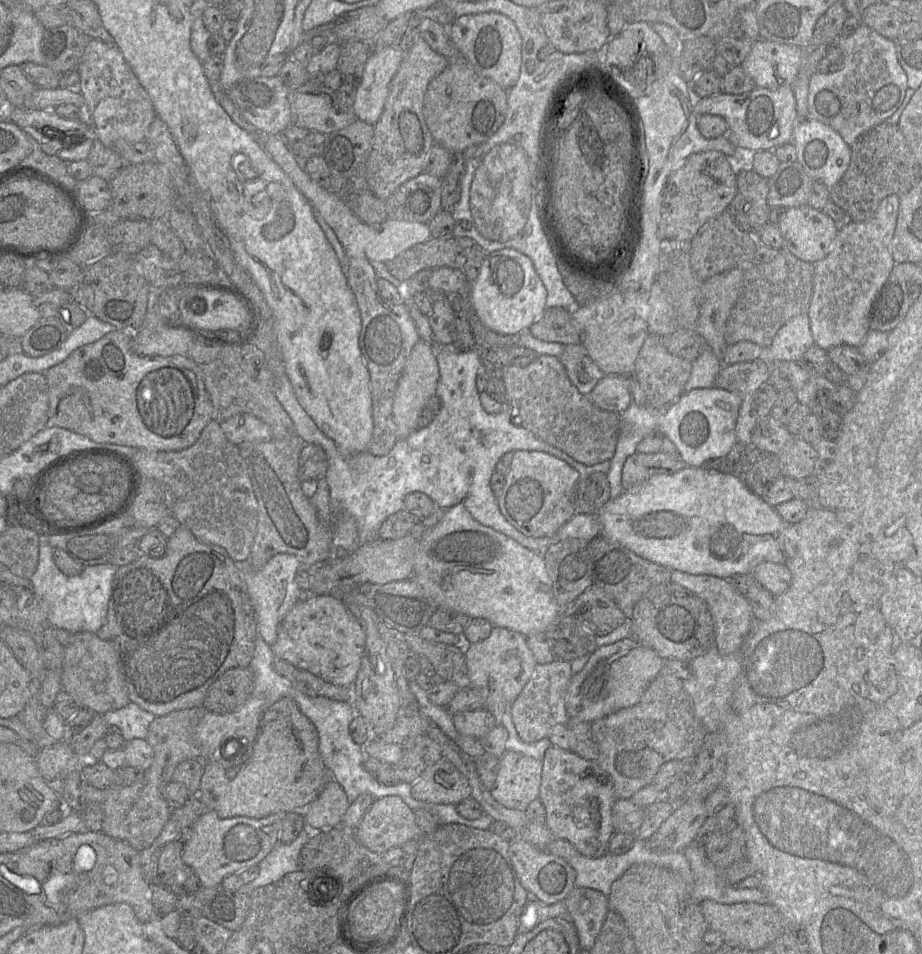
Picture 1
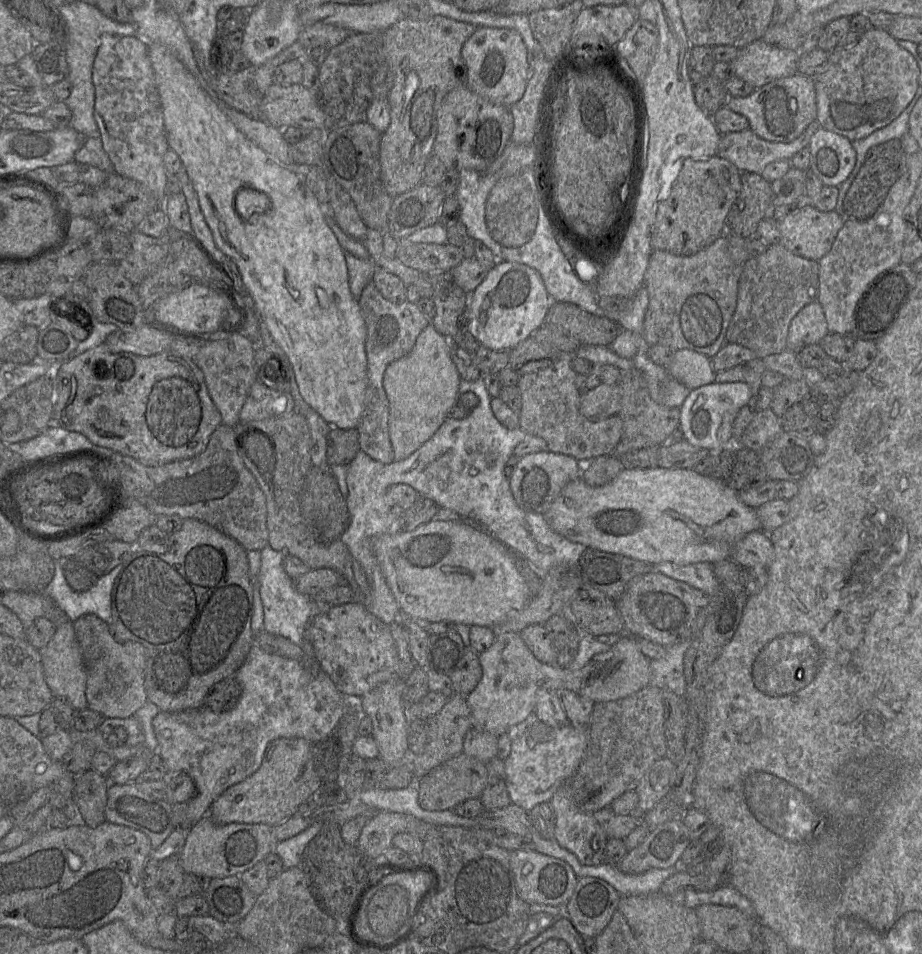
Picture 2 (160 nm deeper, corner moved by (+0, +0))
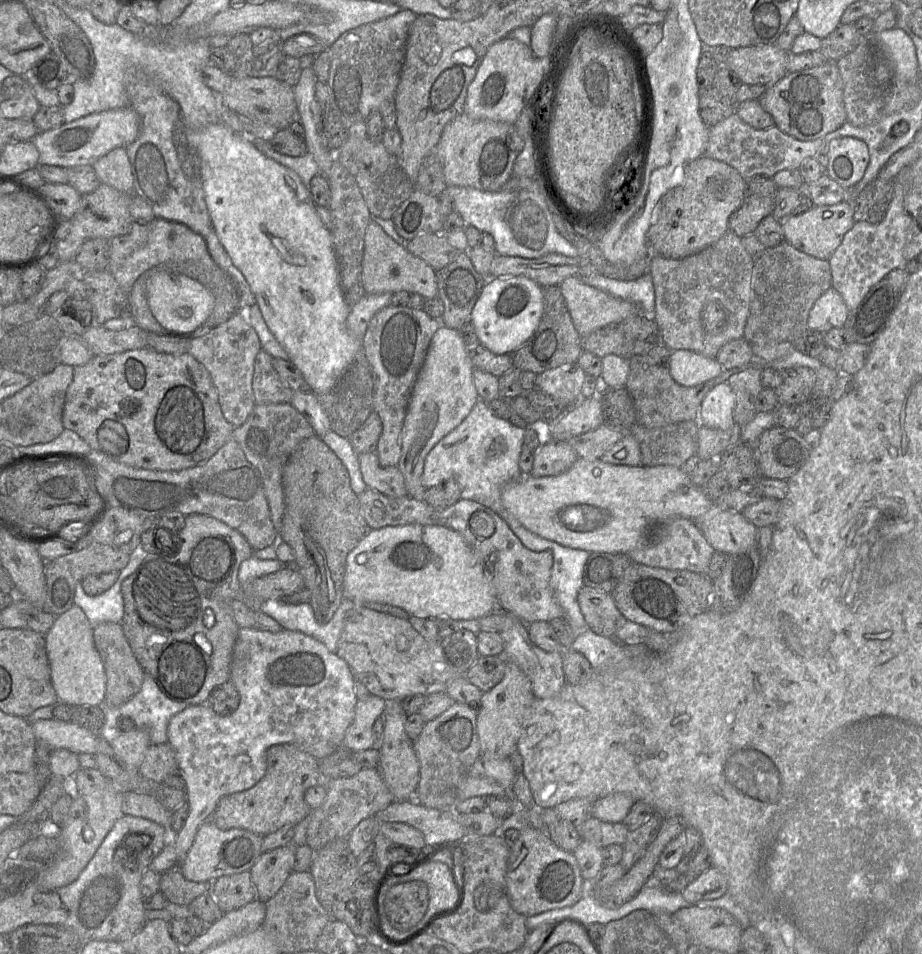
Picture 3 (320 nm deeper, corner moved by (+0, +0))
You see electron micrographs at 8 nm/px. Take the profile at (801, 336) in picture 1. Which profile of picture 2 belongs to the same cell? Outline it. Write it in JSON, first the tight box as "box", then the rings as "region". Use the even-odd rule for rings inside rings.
{"box":[786,300,829,352],"region":[[[816,300],[803,307],[792,319],[786,350],[797,352],[804,346],[817,344],[829,334],[821,304]]]}

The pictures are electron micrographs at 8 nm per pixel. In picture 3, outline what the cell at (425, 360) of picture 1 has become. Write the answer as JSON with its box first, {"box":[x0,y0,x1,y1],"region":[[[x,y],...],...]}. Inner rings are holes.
{"box":[398,325,479,499],"region":[[[441,325],[431,339],[412,388],[401,432],[398,467],[408,495],[414,499],[424,499],[426,488],[422,484],[422,475],[428,453],[468,416],[479,400],[473,381],[474,369],[458,331]]]}

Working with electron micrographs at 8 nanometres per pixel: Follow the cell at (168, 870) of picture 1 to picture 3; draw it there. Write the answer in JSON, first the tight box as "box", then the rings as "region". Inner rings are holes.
{"box":[159,858,211,907],"region":[[[179,858],[178,863],[160,874],[159,891],[170,903],[188,907],[198,896],[210,892],[211,883],[186,879],[182,874],[181,858]]]}

